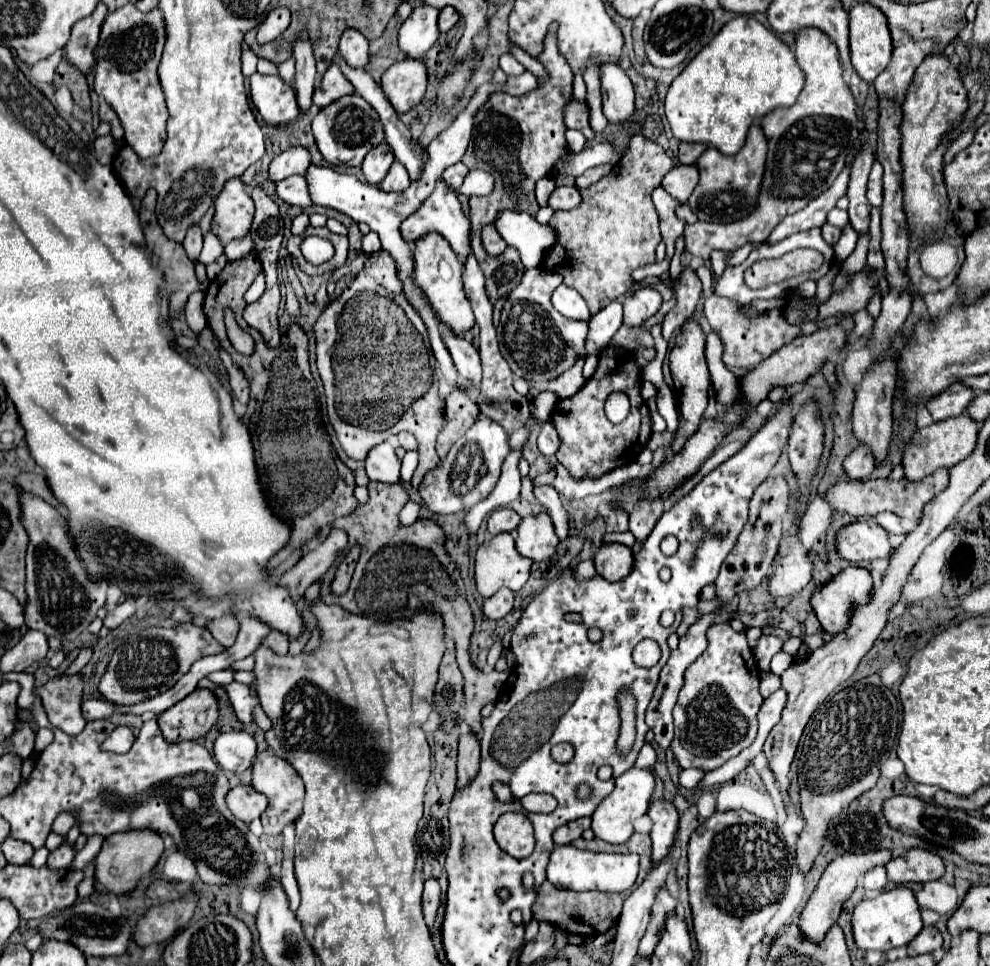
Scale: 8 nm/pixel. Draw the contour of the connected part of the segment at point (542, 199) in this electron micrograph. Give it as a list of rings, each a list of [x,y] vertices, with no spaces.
[[[545,176],[545,178],[537,180],[535,194],[537,194],[537,202],[539,202],[541,206],[543,206],[543,204],[547,204],[547,198],[549,198],[549,194],[553,192],[553,188],[555,188],[555,180],[553,180],[553,178]]]

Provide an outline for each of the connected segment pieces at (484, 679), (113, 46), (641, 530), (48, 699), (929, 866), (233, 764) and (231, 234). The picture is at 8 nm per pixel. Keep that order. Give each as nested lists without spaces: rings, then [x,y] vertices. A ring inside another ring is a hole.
[[[369,482],[369,502],[357,506],[357,510],[347,518],[337,518],[329,528],[339,528],[347,532],[349,546],[361,544],[361,556],[355,566],[355,574],[351,578],[351,586],[345,594],[335,596],[329,590],[329,582],[333,578],[335,566],[319,580],[321,582],[321,600],[325,604],[337,604],[357,616],[365,616],[377,622],[399,620],[415,614],[419,608],[439,610],[445,622],[445,634],[453,636],[457,646],[457,664],[465,678],[465,722],[469,728],[481,736],[481,708],[487,702],[497,700],[497,682],[505,682],[507,674],[491,672],[485,674],[471,666],[469,662],[469,636],[473,632],[473,616],[471,608],[465,600],[463,580],[459,578],[455,564],[445,554],[443,530],[431,520],[417,520],[411,526],[401,526],[397,520],[399,510],[407,504],[409,496],[401,484],[383,484]]]
[[[129,2],[107,14],[99,36],[99,46],[95,48],[93,88],[115,110],[125,130],[125,142],[133,146],[141,158],[159,154],[167,138],[167,106],[157,78],[165,38],[167,32],[161,10],[153,8],[151,12],[141,12]]]
[[[663,500],[659,502],[643,502],[643,506],[635,506],[629,514],[629,532],[637,542],[645,542],[657,520],[663,514]]]
[[[79,676],[53,678],[39,688],[49,722],[71,736],[79,734],[87,724],[81,716],[81,688],[83,682],[79,680]]]
[[[911,848],[907,854],[887,862],[885,868],[889,880],[895,884],[939,880],[945,874],[943,860],[937,854],[931,854],[921,848]]]
[[[231,730],[225,734],[219,734],[213,748],[215,760],[223,770],[229,772],[243,772],[251,766],[255,756],[255,738],[241,730]]]
[[[233,178],[215,200],[211,232],[221,240],[221,246],[249,234],[255,208],[247,190],[249,188],[239,178]]]

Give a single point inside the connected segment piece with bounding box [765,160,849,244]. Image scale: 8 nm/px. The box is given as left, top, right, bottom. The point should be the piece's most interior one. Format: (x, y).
(813, 214)

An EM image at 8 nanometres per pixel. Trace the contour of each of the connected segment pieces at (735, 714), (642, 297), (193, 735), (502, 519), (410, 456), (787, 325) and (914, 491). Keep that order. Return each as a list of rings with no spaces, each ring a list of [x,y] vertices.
[[[715,624],[707,630],[707,650],[685,670],[685,684],[679,692],[675,706],[675,738],[671,750],[681,768],[701,768],[705,772],[723,766],[729,758],[737,756],[757,736],[757,712],[763,704],[759,694],[759,668],[755,666],[753,652],[747,644],[745,632],[733,630],[729,624]]]
[[[637,288],[623,298],[623,324],[639,326],[661,308],[661,294],[655,288]]]
[[[197,688],[187,698],[159,716],[159,726],[169,742],[197,740],[217,722],[217,696],[209,688]]]
[[[497,508],[487,522],[487,532],[493,536],[501,532],[513,532],[519,526],[519,520],[519,514],[511,508]]]
[[[415,450],[405,454],[405,458],[403,458],[403,462],[401,462],[401,480],[403,480],[403,484],[411,480],[413,472],[415,472],[415,468],[417,468],[417,458],[419,458],[419,454],[417,454]]]
[[[715,294],[705,300],[705,316],[707,316],[713,332],[723,342],[723,362],[729,370],[755,368],[759,362],[769,358],[781,346],[791,342],[803,324],[803,314],[799,310],[775,308],[775,310],[767,310],[763,314],[757,314],[755,318],[749,318],[747,314],[739,312],[737,302],[731,302],[727,298],[719,298]]]
[[[939,468],[933,474],[911,482],[907,478],[903,480],[891,480],[891,478],[879,478],[879,480],[867,480],[867,482],[857,482],[857,480],[849,480],[849,482],[835,482],[827,488],[825,492],[825,500],[829,502],[831,510],[835,512],[845,512],[851,514],[855,518],[859,516],[875,516],[877,512],[889,510],[901,518],[907,518],[911,522],[919,520],[919,514],[923,510],[923,506],[935,496],[939,494],[939,490],[943,490],[943,486],[947,486],[947,470]]]

